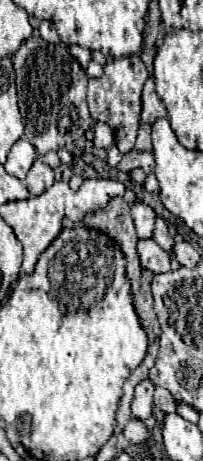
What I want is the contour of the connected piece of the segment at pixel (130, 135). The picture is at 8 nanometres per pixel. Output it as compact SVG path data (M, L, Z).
M129 55L111 59L111 63L105 63L105 71L99 79L89 79L87 86L87 104L90 115L95 122L107 123L115 137L121 153L129 153L135 145L135 137L139 131L139 113L141 113L141 91L143 83L147 79L147 69L141 61L141 57Z

